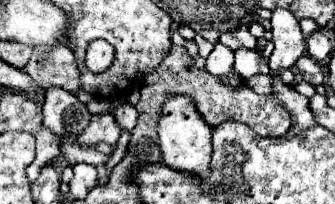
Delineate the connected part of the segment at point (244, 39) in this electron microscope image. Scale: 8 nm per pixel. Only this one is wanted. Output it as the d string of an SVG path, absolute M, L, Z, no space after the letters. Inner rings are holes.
M240 26L238 28L239 29L228 30L228 34L224 32L224 34L220 36L220 42L228 46L228 48L232 48L232 51L242 47L254 49L257 38L252 36L247 26Z

